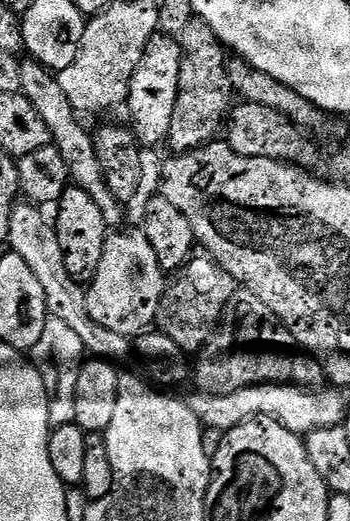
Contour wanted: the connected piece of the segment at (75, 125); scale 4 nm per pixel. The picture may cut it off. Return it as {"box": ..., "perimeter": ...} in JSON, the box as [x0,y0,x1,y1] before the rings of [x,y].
{"box":[20,57,126,228],"perimeter":[[[32,57],[22,58],[20,64],[20,94],[25,95],[27,101],[31,101],[31,105],[35,105],[39,117],[43,117],[49,130],[52,146],[57,147],[63,155],[70,180],[87,193],[91,193],[91,201],[95,201],[95,205],[99,205],[99,213],[103,213],[106,228],[120,228],[122,226],[120,223],[125,219],[126,208],[117,200],[115,193],[111,193],[111,189],[107,189],[107,181],[101,172],[99,157],[95,157],[93,136],[88,130],[85,132],[84,125],[77,120],[80,119],[78,112],[74,111],[71,101],[67,101],[67,93],[63,93],[63,85],[57,83],[57,75]]]}

